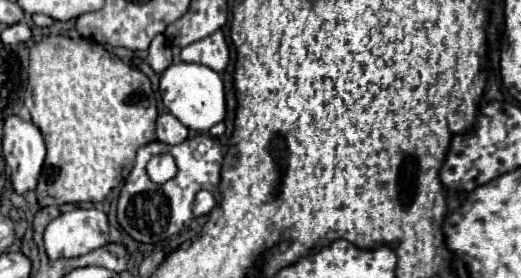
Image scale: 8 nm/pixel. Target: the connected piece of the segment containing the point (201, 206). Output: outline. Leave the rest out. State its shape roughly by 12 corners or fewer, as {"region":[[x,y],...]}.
{"region":[[210,191],[194,199],[194,215],[208,215],[214,207]]}

